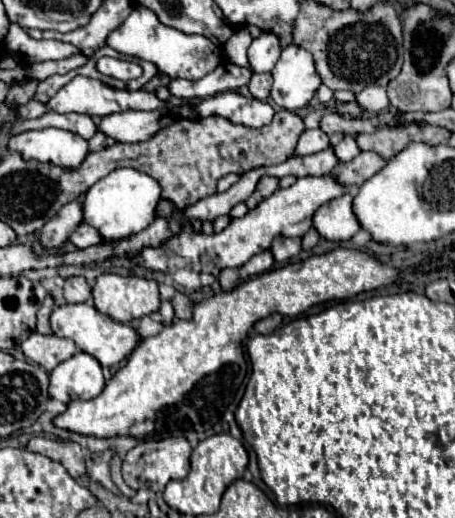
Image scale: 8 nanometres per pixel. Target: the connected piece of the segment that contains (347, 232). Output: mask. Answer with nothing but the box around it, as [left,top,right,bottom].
[313,193,361,241]

